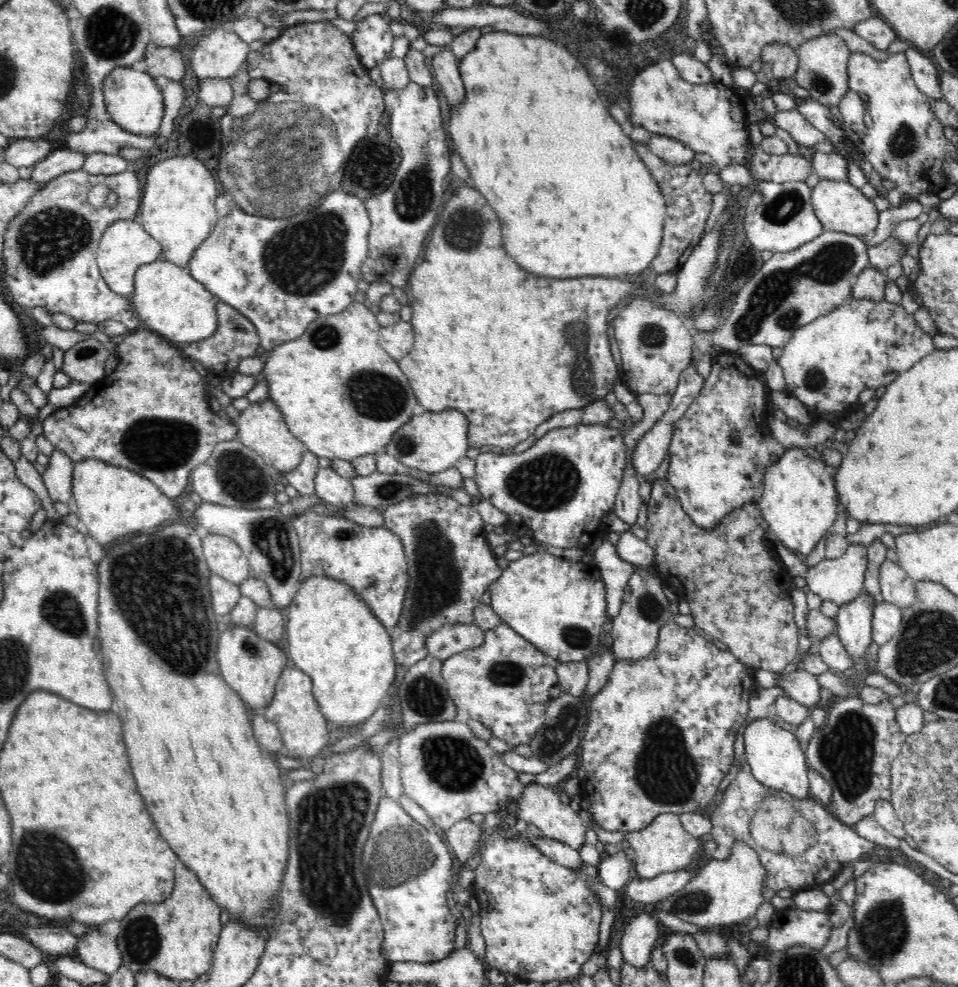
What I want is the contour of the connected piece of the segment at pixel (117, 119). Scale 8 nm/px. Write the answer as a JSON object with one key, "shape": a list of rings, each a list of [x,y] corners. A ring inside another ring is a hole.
{"shape":[[[132,67],[114,68],[102,82],[102,98],[106,101],[107,116],[122,129],[147,137],[160,130],[164,116],[164,96],[148,72],[134,70]]]}

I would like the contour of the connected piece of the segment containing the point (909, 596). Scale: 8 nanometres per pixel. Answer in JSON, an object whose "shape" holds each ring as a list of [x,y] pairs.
{"shape":[[[890,556],[882,562],[878,579],[884,601],[901,609],[916,602],[915,581],[900,565],[891,561]]]}

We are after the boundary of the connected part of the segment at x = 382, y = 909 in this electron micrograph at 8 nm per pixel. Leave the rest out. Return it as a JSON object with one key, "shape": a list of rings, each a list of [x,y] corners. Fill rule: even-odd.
{"shape":[[[384,796],[378,804],[369,838],[368,846],[364,848],[364,864],[370,870],[368,872],[370,895],[383,925],[384,943],[380,950],[382,955],[389,962],[422,962],[422,964],[446,958],[454,949],[457,926],[452,917],[451,894],[456,883],[452,874],[452,856],[448,852],[448,844],[438,835],[438,830],[430,831],[424,828],[410,817],[397,801],[387,796]]]}

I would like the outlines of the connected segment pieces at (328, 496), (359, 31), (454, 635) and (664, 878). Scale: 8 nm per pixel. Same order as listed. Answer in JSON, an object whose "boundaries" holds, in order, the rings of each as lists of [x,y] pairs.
{"boundaries":[[[[332,467],[318,468],[314,478],[314,492],[333,508],[346,508],[356,503],[350,479],[342,478]]],[[[369,14],[356,22],[353,41],[356,53],[365,68],[374,70],[382,60],[392,55],[395,37],[390,31],[390,20],[385,14]]],[[[474,621],[470,624],[450,624],[434,630],[425,641],[429,656],[444,662],[458,652],[482,645],[485,631],[478,628]]],[[[680,870],[660,874],[654,879],[634,878],[626,885],[626,896],[641,903],[659,903],[664,898],[680,891],[695,878],[695,872]]]]}

